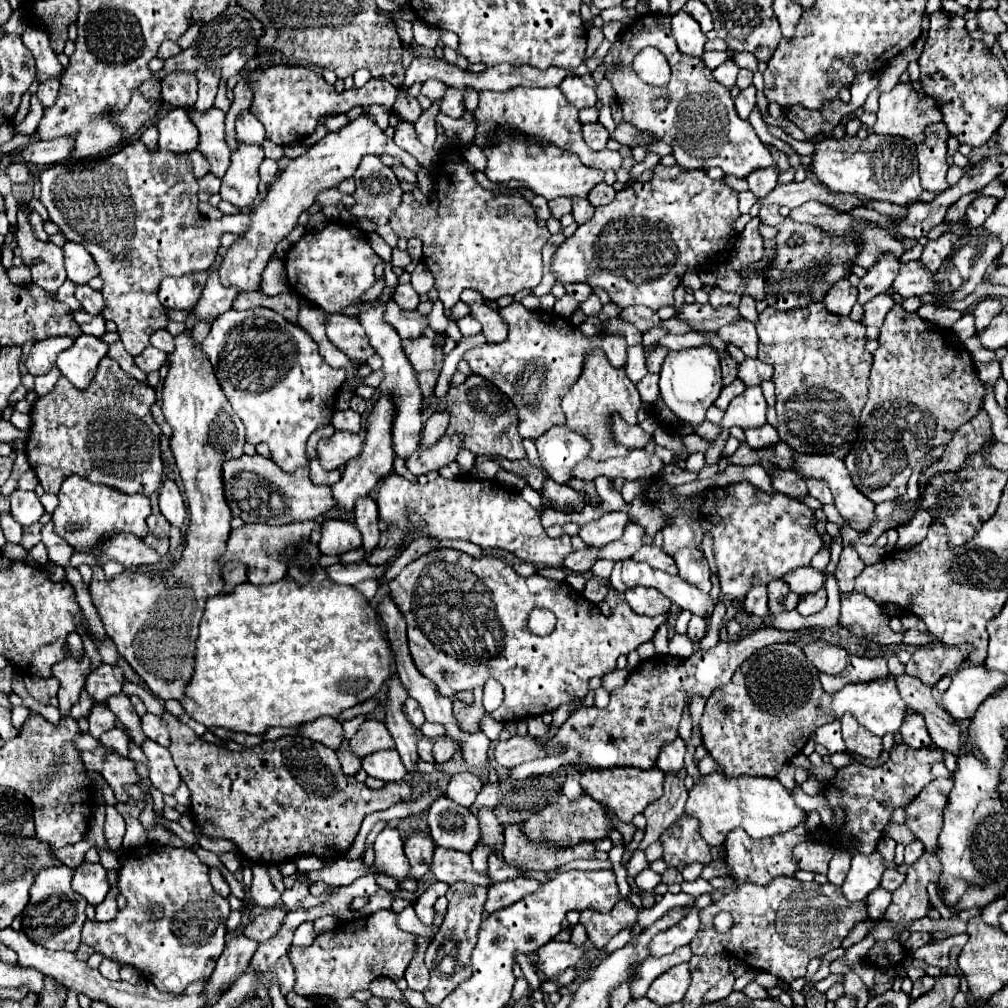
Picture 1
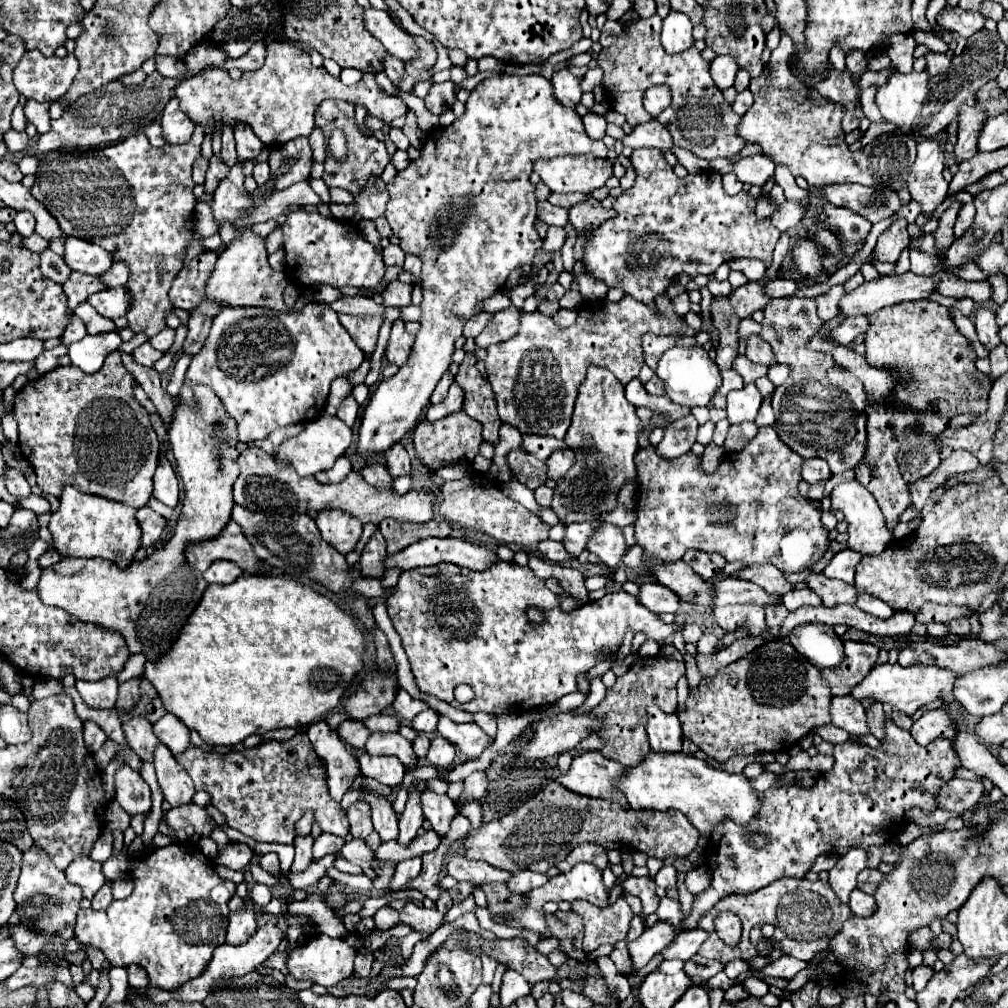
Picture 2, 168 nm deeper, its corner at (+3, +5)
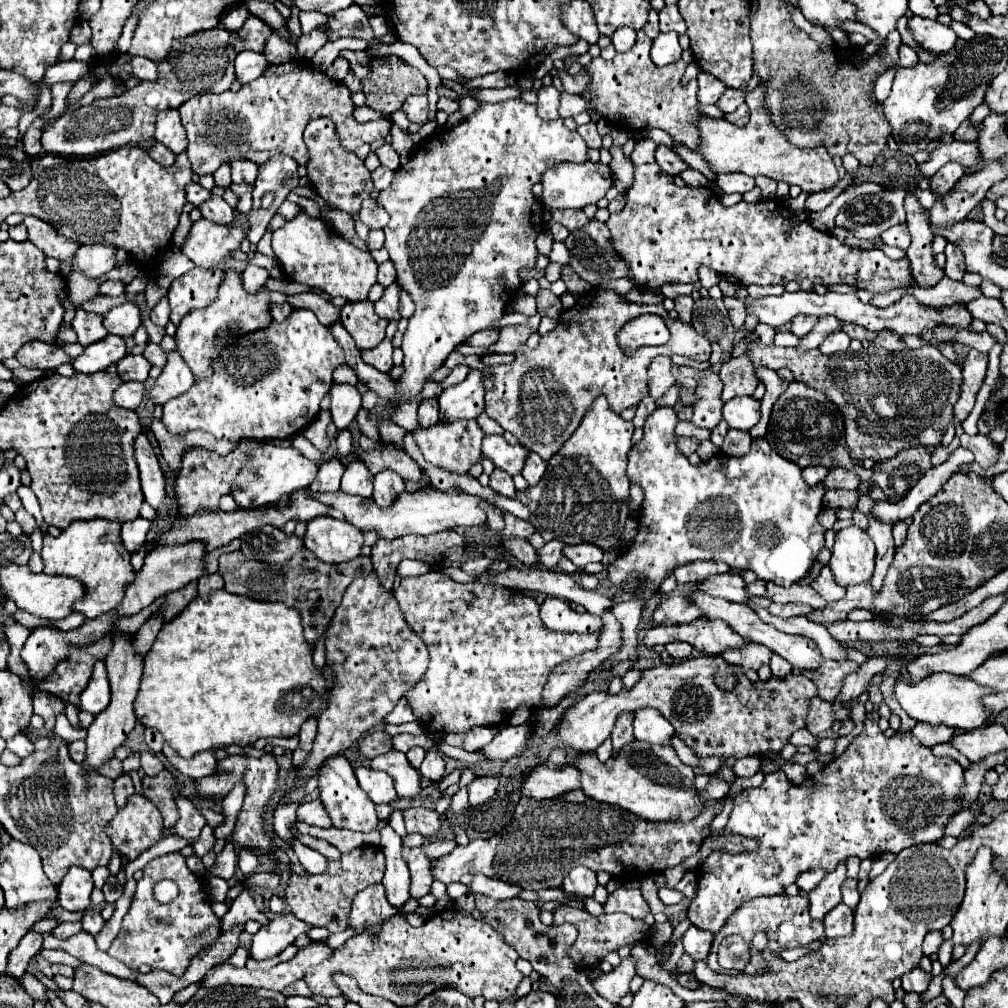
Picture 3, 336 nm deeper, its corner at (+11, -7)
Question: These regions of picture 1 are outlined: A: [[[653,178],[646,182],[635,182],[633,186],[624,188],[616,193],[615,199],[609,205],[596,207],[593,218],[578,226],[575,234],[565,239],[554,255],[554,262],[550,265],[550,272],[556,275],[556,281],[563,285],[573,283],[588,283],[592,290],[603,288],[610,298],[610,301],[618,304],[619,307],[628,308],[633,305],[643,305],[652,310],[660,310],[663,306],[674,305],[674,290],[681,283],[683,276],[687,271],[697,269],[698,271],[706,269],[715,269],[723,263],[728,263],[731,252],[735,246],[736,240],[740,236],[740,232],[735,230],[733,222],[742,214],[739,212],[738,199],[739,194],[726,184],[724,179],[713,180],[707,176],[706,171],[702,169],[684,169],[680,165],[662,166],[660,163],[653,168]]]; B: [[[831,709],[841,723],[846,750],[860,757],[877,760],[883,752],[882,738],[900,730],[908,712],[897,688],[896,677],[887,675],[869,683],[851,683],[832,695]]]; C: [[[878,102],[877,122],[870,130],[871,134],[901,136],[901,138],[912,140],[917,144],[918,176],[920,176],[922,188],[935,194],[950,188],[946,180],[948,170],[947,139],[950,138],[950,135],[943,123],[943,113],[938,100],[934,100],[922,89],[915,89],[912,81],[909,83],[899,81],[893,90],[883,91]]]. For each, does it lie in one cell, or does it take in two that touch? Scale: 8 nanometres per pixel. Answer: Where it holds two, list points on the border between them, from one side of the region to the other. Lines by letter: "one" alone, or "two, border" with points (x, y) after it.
A: one
B: two, border (839, 719), (847, 710), (860, 723), (880, 737)
C: two, border (942, 123), (938, 122), (932, 125), (917, 144)

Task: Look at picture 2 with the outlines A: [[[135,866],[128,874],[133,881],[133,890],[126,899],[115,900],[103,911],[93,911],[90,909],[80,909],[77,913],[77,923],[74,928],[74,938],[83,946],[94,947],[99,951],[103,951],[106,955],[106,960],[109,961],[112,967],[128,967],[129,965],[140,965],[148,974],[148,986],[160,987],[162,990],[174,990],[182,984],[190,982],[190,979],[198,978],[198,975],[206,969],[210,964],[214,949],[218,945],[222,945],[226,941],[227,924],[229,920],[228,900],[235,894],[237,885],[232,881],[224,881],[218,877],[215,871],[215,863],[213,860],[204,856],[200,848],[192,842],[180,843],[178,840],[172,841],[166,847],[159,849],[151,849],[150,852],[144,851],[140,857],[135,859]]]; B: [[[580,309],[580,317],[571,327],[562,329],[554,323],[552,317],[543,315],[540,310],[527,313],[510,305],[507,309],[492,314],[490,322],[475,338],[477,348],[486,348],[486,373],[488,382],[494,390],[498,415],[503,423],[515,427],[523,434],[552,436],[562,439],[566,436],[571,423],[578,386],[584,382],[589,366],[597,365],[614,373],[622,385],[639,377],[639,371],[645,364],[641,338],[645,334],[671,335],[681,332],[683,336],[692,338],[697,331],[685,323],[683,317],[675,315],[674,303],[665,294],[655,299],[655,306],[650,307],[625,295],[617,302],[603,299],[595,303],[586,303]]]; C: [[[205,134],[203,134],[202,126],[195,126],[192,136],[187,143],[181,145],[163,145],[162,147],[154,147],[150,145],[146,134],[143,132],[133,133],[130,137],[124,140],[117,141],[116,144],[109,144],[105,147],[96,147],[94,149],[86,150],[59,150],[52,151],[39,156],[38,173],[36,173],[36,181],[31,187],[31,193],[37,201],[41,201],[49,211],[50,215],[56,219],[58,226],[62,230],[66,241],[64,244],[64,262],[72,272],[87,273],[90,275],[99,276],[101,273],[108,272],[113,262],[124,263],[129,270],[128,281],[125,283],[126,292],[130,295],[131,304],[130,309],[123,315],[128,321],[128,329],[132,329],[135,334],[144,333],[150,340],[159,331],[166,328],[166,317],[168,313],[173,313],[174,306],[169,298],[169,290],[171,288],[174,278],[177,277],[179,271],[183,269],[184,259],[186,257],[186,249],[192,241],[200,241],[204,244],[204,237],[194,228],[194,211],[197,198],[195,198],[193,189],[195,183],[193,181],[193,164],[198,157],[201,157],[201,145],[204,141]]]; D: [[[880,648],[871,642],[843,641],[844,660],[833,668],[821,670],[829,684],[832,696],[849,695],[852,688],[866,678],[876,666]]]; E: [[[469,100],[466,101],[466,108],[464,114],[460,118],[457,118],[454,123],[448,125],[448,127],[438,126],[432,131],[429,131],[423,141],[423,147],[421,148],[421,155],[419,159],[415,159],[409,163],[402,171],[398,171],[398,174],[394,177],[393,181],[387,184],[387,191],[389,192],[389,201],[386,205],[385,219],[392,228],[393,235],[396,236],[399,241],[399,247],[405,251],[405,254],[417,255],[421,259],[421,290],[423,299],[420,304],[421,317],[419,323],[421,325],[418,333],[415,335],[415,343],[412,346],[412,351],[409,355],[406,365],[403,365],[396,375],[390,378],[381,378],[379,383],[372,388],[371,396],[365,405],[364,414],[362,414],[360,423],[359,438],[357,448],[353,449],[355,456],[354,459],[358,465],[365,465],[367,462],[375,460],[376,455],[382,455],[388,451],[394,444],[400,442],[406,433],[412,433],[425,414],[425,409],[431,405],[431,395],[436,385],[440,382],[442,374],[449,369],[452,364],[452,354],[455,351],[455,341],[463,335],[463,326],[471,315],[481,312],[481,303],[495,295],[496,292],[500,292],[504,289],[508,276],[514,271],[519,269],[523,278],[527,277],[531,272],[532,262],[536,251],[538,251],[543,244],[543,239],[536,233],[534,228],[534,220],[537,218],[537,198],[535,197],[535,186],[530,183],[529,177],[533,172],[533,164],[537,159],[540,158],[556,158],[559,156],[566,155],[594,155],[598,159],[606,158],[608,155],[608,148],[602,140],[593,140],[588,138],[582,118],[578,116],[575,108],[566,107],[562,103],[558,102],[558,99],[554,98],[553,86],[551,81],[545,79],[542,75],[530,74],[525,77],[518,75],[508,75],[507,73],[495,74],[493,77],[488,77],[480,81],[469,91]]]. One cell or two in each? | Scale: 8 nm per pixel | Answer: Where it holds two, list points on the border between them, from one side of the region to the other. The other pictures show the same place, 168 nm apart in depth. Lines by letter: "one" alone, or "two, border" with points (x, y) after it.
A: one
B: two, border (521, 310), (516, 333), (505, 340), (490, 344), (486, 348)
C: two, border (66, 236), (78, 236), (94, 242), (107, 250), (113, 261)
D: one
E: one

